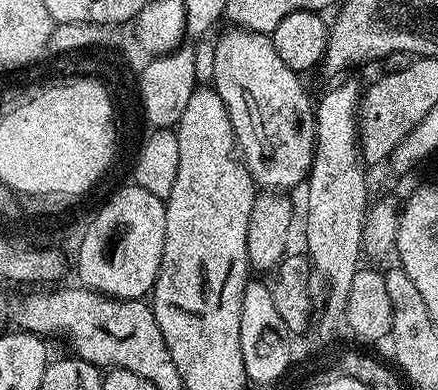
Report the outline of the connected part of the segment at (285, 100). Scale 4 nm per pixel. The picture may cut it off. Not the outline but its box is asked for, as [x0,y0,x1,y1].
[210,29,314,193]

